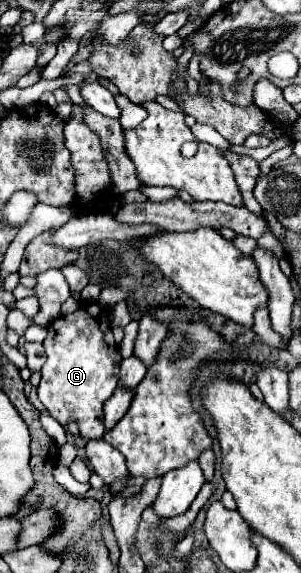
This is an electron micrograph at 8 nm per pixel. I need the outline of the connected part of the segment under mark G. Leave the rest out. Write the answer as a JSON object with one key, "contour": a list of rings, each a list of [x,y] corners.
{"contour":[[[80,306],[76,312],[56,318],[46,330],[48,336],[43,346],[48,360],[42,366],[42,380],[38,384],[40,402],[62,426],[76,422],[84,438],[100,438],[104,434],[102,406],[118,386],[122,360],[108,314],[92,314],[86,306]]]}

